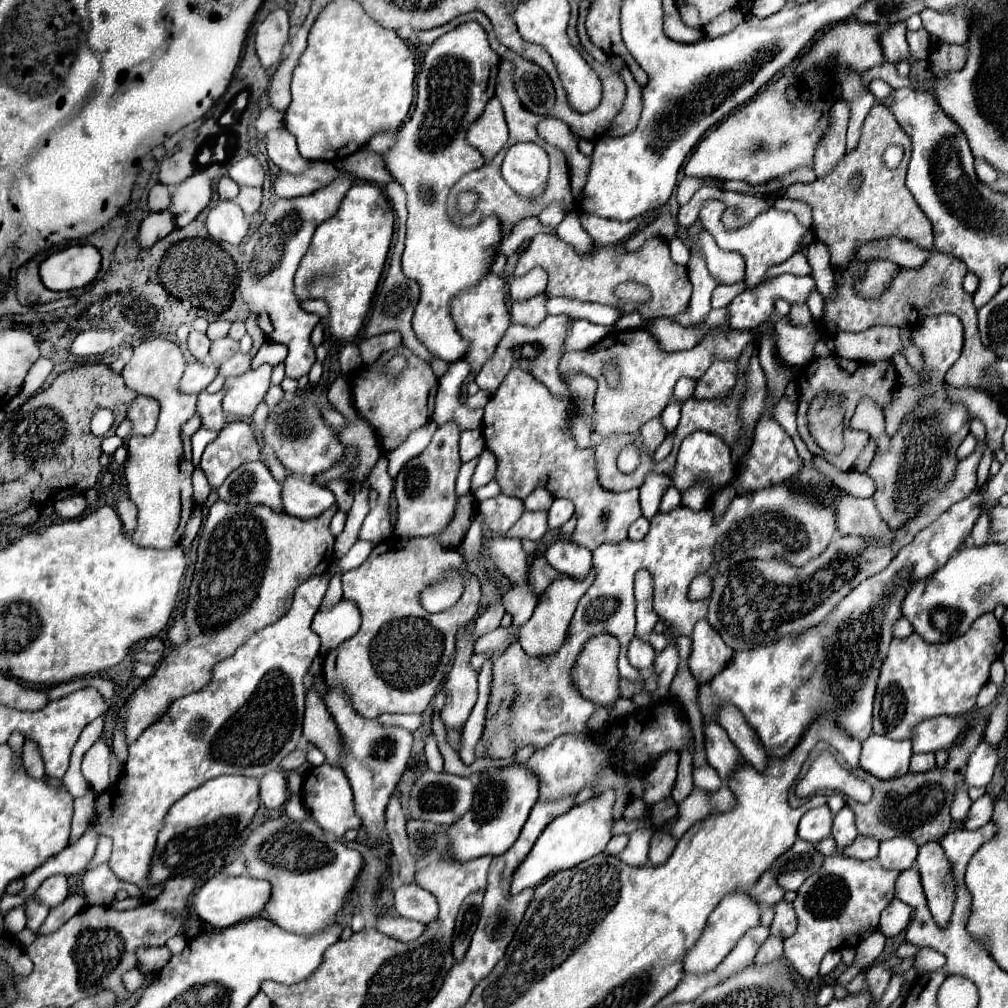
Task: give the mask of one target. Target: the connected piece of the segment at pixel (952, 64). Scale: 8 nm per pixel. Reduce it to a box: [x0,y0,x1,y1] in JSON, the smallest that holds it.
[931,41,967,79]

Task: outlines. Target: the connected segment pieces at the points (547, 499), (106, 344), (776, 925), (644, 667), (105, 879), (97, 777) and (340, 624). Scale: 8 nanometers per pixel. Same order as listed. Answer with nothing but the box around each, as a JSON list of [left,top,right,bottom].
[[524,489,553,511],[71,331,113,357],[771,901,797,939],[629,637,655,671],[83,863,143,905],[83,739,113,795],[313,599,361,655]]

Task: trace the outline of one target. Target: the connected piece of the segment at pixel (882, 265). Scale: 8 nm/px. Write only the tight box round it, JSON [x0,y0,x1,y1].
[857,259,897,299]

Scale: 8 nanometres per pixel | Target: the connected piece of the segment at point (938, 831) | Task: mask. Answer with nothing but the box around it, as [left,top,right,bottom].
[845,711,985,845]

